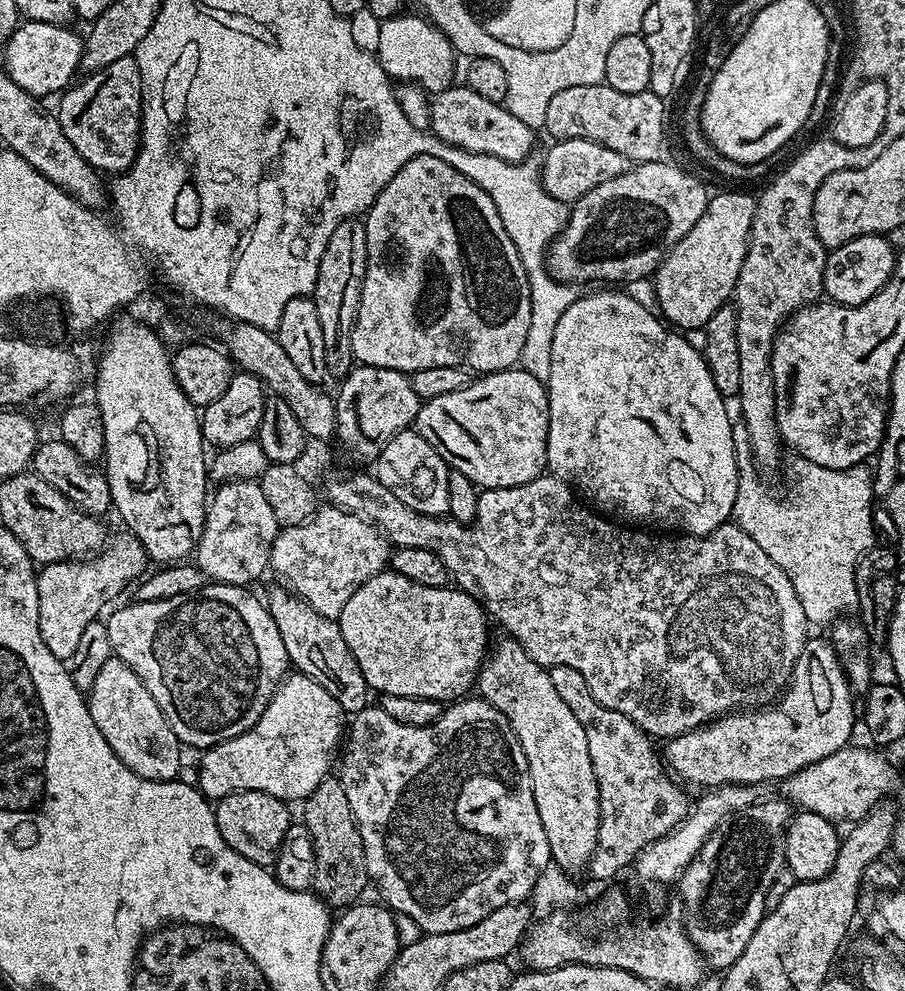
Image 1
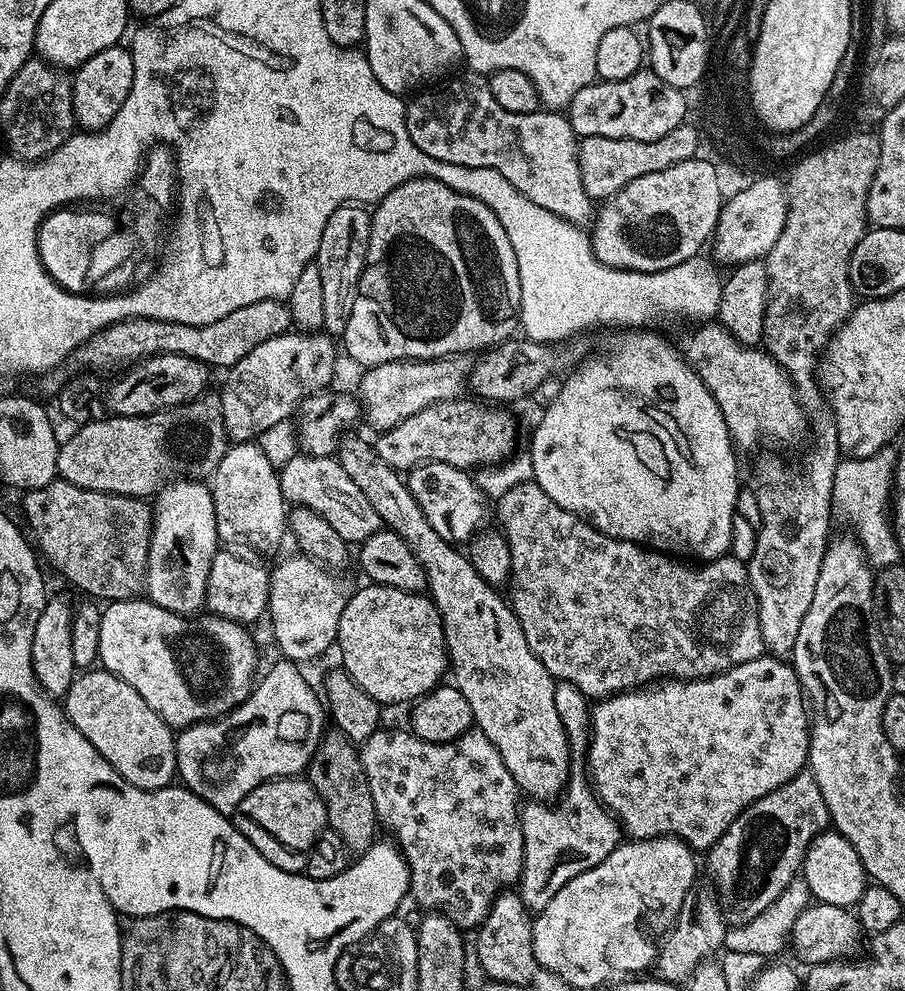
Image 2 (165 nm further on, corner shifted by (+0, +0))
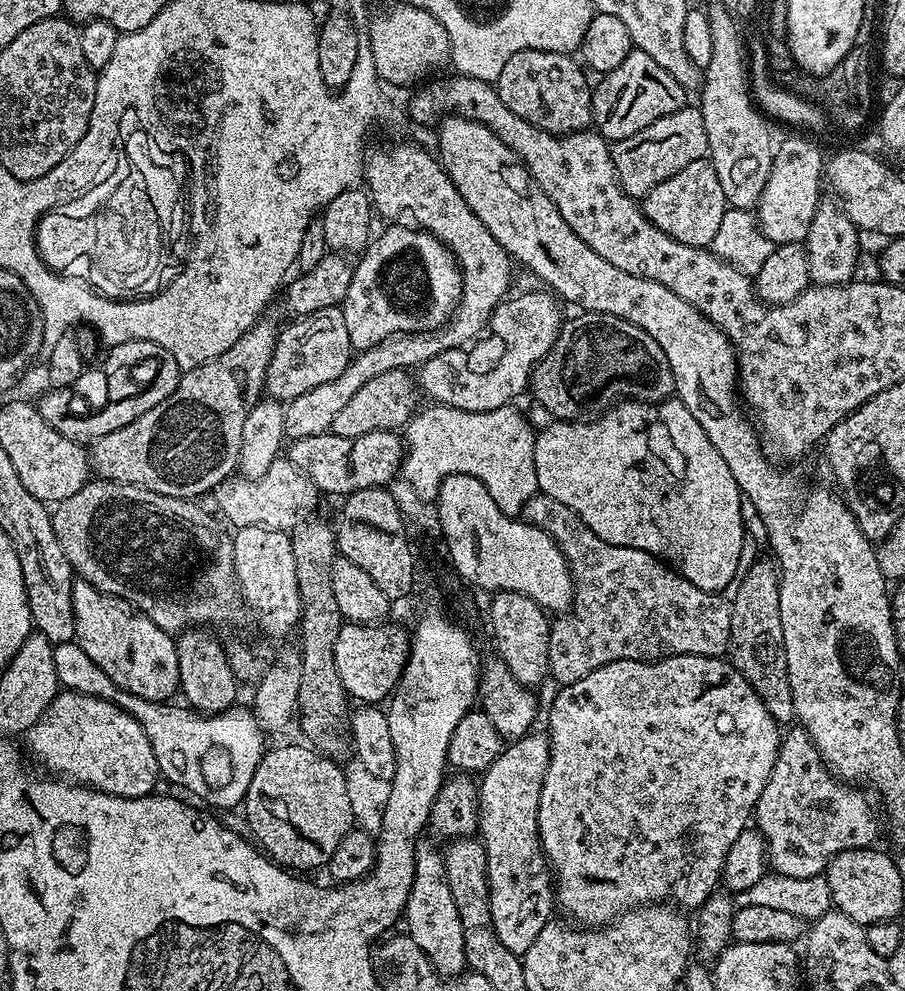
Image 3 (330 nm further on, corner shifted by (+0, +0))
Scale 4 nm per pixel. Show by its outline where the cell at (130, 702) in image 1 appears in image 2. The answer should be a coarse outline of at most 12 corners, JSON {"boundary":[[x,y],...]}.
{"boundary":[[113,672],[62,697],[76,732],[125,785],[177,775],[176,736]]}

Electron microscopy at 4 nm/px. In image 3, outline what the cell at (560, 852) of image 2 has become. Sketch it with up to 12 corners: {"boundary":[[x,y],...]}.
{"boundary":[[547,731],[478,780],[490,918],[521,958],[553,919],[538,834]]}

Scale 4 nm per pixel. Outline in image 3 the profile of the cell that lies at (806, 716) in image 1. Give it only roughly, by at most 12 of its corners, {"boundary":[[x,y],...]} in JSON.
{"boundary":[[727,659],[565,684],[538,834],[577,925],[718,888],[781,725]]}

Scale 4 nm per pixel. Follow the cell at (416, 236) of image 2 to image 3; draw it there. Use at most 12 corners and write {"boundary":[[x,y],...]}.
{"boundary":[[393,223],[355,261],[342,305],[356,350],[437,332],[460,265]]}

